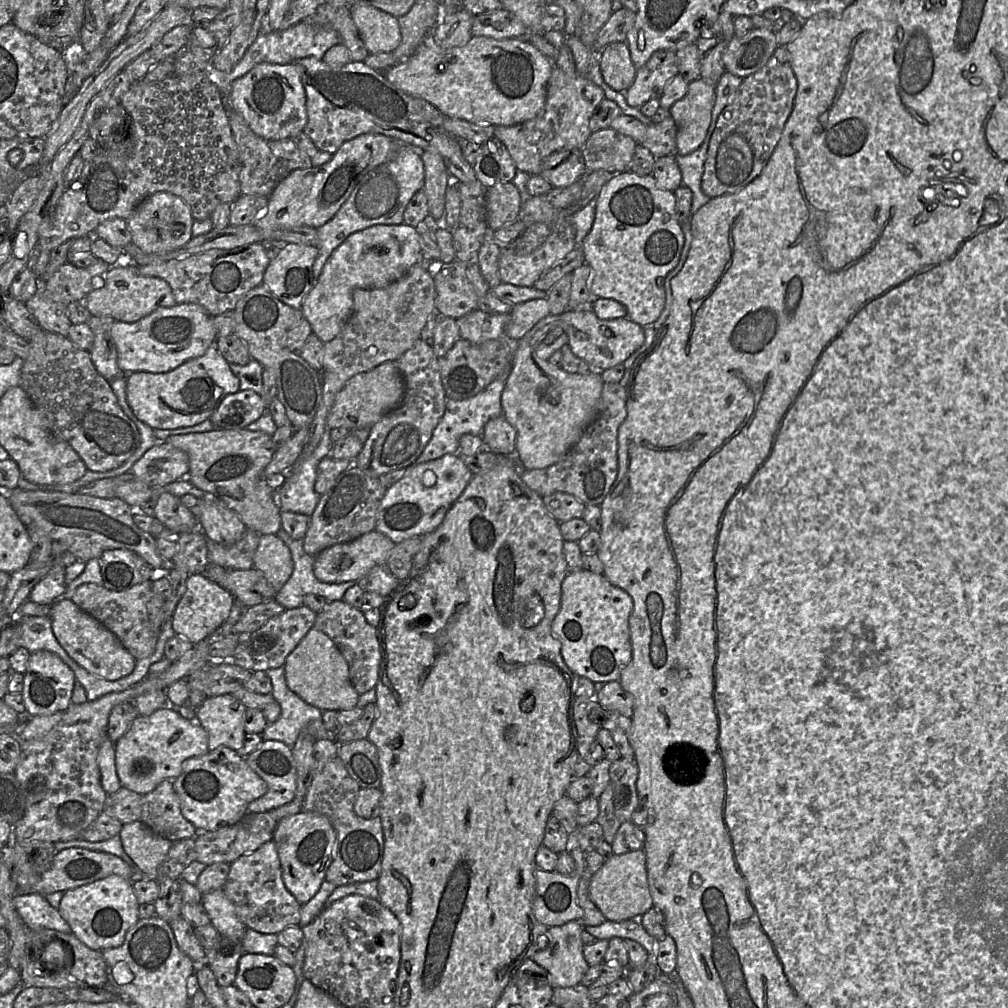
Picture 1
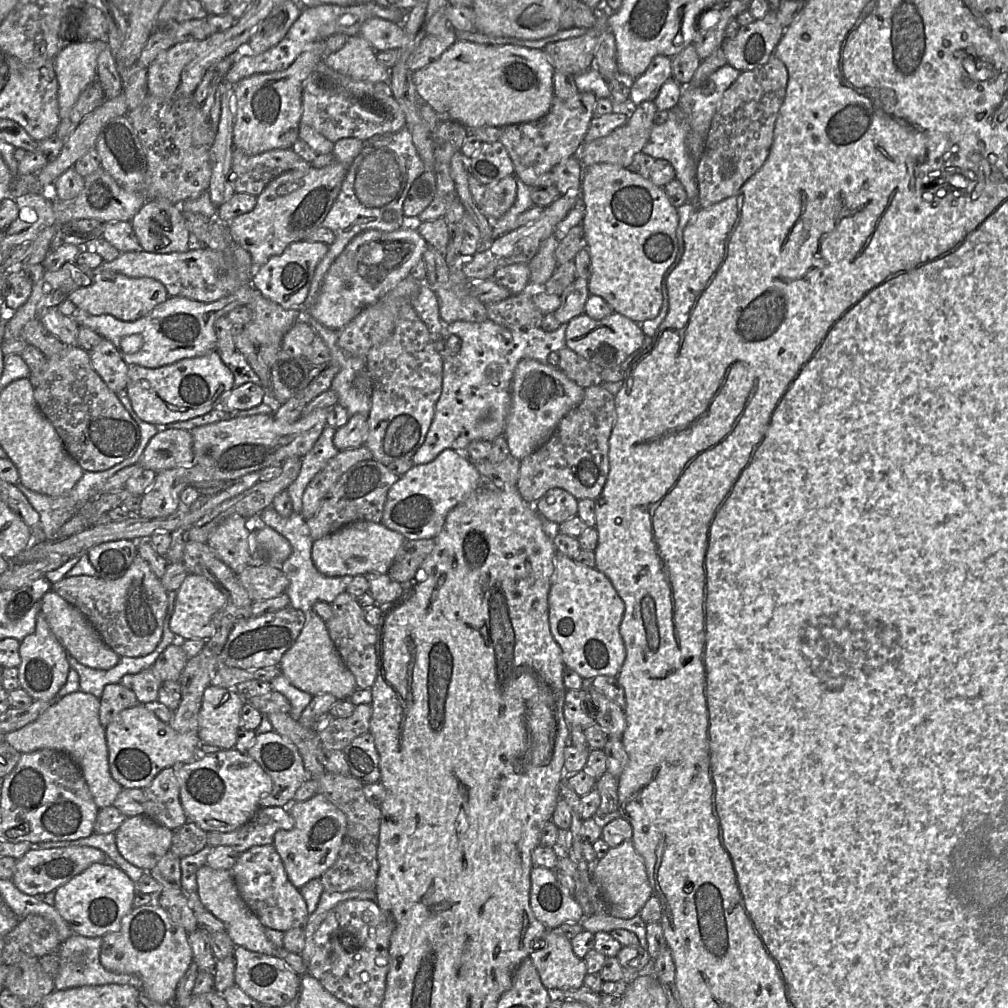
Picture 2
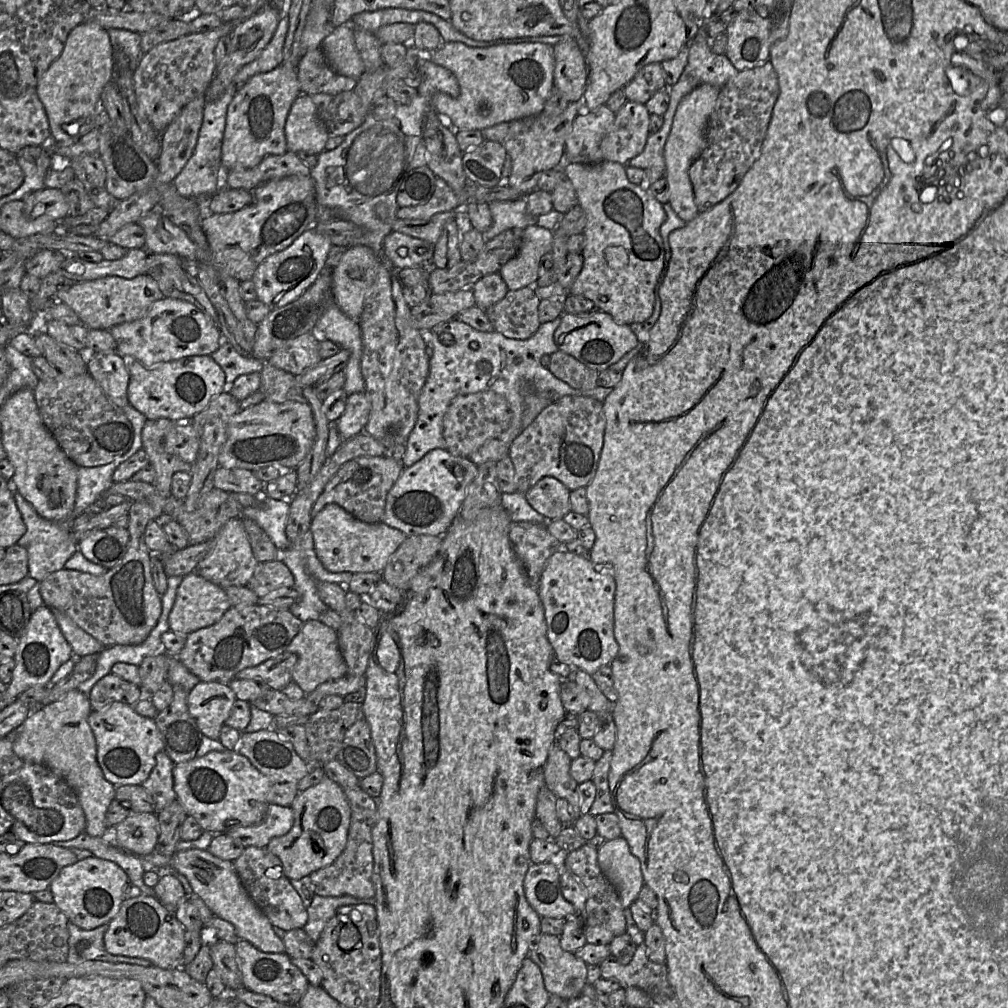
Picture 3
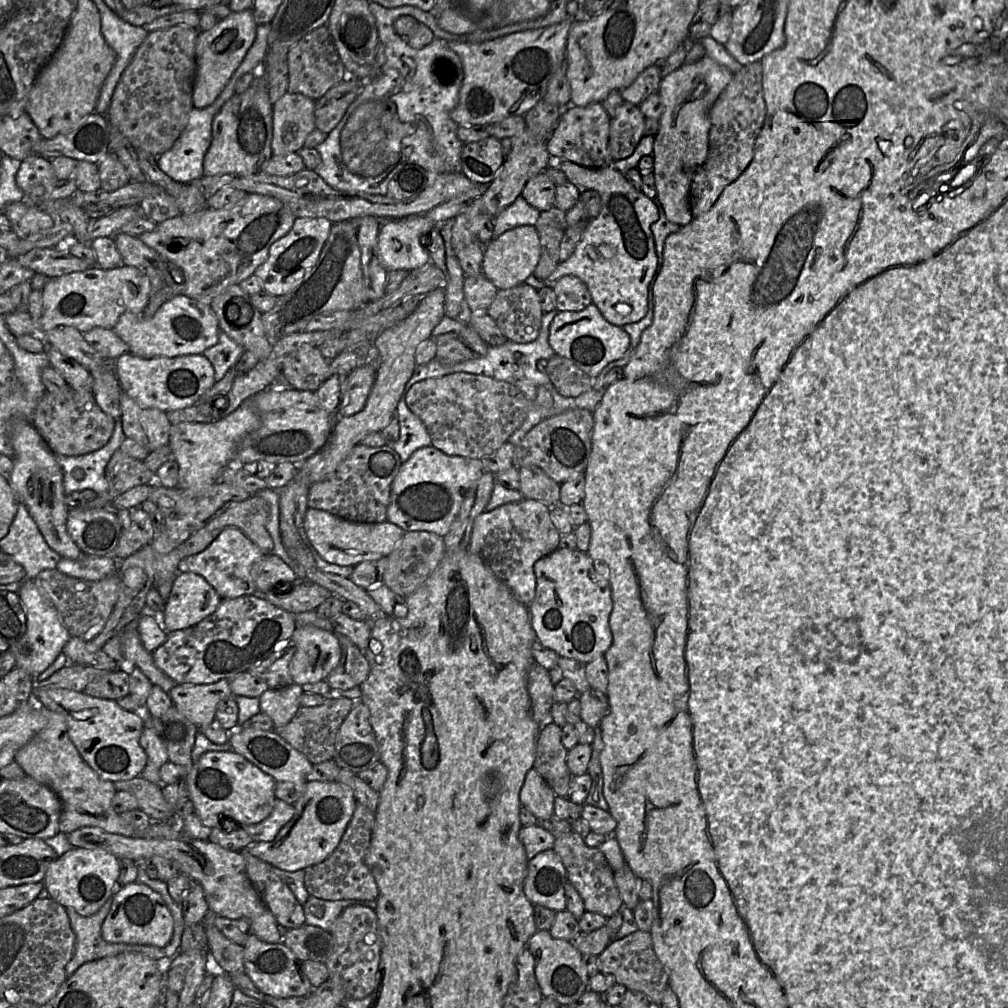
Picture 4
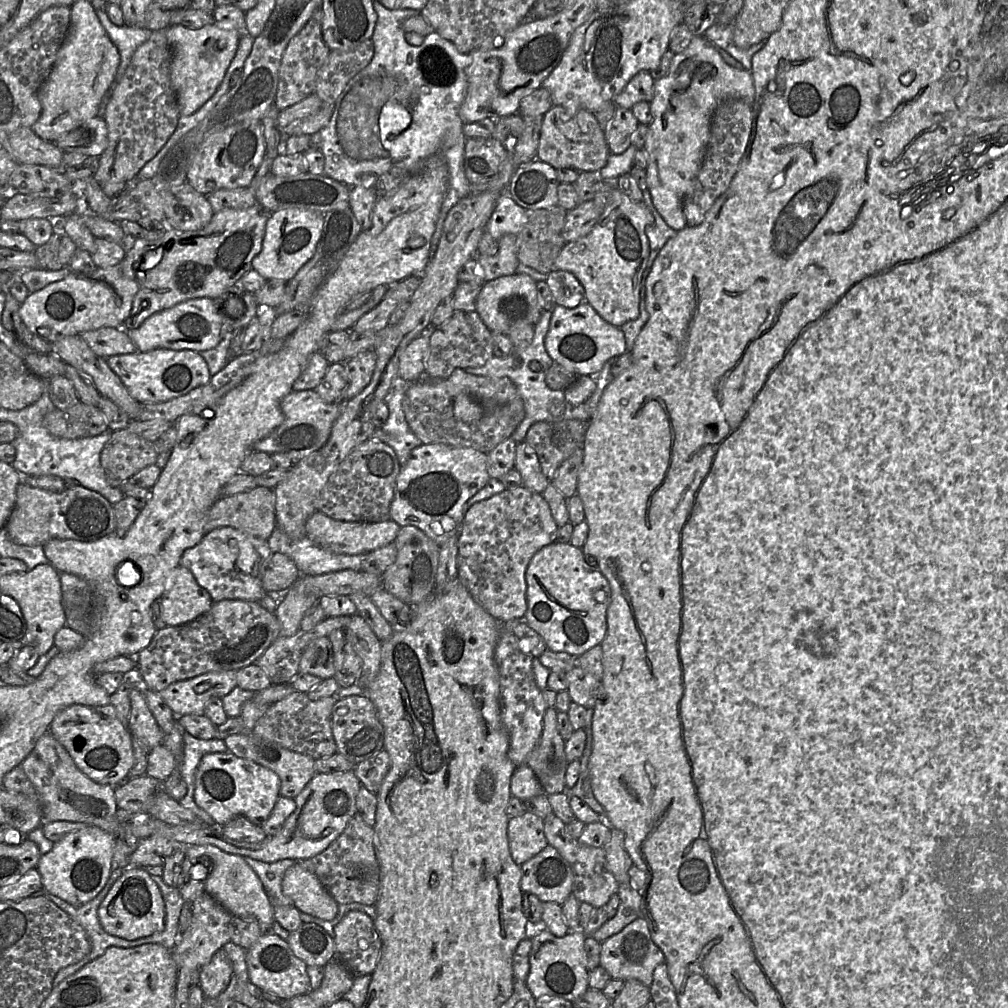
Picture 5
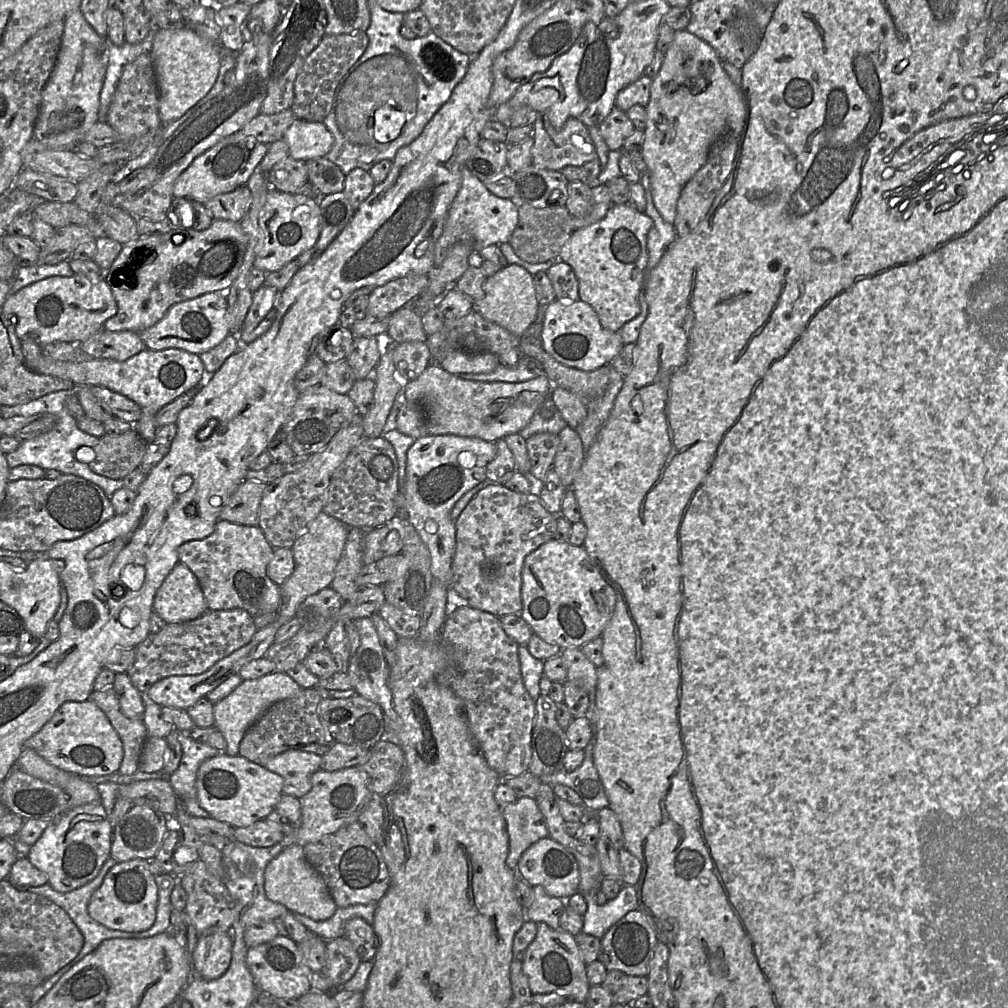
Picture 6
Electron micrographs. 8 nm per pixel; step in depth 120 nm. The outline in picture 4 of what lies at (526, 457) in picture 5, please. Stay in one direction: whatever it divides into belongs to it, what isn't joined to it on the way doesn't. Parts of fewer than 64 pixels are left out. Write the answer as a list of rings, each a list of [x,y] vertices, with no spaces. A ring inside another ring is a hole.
[[[528,465],[518,469],[520,491],[525,498],[540,501],[548,507],[561,504],[560,484],[549,477],[540,467]]]

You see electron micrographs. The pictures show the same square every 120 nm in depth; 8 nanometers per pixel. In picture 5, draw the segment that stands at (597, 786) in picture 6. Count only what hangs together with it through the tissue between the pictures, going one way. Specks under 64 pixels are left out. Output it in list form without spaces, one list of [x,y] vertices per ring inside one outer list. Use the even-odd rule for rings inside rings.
[[[590,708],[587,710],[586,726],[584,727],[584,730],[586,732],[586,744],[583,755],[580,758],[580,775],[578,781],[572,788],[566,789],[566,792],[569,795],[576,795],[580,799],[582,799],[600,816],[601,819],[607,821],[606,811],[596,799],[590,780],[589,759],[592,754],[593,746],[593,713],[594,708]]]

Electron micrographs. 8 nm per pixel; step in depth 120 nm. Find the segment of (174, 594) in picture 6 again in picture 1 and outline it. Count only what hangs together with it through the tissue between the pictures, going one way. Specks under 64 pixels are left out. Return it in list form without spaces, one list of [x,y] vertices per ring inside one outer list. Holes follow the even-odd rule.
[[[191,574],[186,580],[186,591],[179,600],[172,621],[173,630],[192,644],[212,635],[228,618],[234,604],[233,595],[208,579],[204,574]]]

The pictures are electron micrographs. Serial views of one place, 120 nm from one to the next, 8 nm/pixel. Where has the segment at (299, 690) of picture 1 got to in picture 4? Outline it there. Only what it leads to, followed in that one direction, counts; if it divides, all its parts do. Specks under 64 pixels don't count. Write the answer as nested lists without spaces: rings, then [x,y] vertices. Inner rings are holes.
[[[302,625],[297,627],[290,640],[296,646],[290,663],[294,684],[303,686],[325,681],[340,662],[342,651],[334,632]]]

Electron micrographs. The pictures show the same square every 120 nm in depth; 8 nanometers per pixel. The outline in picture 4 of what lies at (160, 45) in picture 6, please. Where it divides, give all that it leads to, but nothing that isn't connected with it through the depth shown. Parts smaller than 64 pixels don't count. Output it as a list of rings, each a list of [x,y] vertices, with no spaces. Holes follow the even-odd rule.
[[[251,10],[231,12],[210,30],[199,31],[196,45],[197,72],[193,87],[193,107],[204,109],[221,94],[234,71],[243,61],[256,37],[257,24]]]

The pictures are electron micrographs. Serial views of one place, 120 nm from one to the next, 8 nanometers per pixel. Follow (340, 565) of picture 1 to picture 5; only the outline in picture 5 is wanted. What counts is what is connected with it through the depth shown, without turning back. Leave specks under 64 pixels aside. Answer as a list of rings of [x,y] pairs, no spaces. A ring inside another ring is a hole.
[[[315,511],[306,522],[307,536],[318,546],[336,554],[364,555],[395,542],[400,526],[393,520],[383,522],[346,522]]]

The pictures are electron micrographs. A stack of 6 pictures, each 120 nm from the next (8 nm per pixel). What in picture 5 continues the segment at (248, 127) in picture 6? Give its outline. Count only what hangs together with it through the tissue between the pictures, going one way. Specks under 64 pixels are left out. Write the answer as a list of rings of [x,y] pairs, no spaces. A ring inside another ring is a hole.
[[[312,94],[304,100],[279,112],[278,129],[283,138],[291,135],[314,135],[330,121],[334,104],[329,104]]]

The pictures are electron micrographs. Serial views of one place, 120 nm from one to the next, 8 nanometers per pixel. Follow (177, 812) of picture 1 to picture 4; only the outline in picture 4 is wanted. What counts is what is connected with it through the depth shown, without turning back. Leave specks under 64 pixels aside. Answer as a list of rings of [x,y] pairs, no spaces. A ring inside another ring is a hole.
[[[144,711],[145,726],[140,736],[140,745],[146,753],[147,762],[141,777],[151,783],[162,785],[159,771],[161,766],[169,761],[167,750],[151,726],[151,716]]]

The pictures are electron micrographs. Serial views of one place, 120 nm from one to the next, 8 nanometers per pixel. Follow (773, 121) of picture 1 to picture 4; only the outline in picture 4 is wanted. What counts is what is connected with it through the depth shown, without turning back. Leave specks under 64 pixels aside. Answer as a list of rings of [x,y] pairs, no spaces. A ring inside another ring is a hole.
[[[761,62],[744,65],[710,109],[707,158],[691,173],[688,202],[694,217],[709,211],[725,187],[741,175],[753,158],[754,144],[766,117],[762,71]]]

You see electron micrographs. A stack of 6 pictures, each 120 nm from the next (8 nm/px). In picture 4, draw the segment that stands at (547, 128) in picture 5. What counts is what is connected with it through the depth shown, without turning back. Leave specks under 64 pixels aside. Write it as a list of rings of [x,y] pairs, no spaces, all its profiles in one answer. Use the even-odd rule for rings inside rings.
[[[601,103],[587,106],[569,105],[562,114],[546,141],[547,150],[552,160],[569,160],[587,168],[601,168],[612,163],[608,139],[611,117],[606,113]]]

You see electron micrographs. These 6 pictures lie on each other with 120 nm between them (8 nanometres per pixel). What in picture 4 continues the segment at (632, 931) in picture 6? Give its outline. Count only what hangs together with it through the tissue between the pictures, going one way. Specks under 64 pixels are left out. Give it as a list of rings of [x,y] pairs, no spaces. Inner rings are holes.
[[[638,929],[621,939],[613,939],[598,956],[598,967],[602,973],[612,974],[617,984],[644,993],[651,1002],[658,1005],[668,987],[668,972],[654,951],[650,932]]]

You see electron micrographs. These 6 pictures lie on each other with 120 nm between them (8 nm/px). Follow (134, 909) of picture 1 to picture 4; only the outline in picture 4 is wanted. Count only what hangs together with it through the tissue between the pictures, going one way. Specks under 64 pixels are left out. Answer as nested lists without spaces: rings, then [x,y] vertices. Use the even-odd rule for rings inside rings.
[[[73,847],[49,864],[43,883],[49,896],[61,906],[89,917],[97,913],[117,892],[119,875],[120,863],[114,855],[102,849]]]

